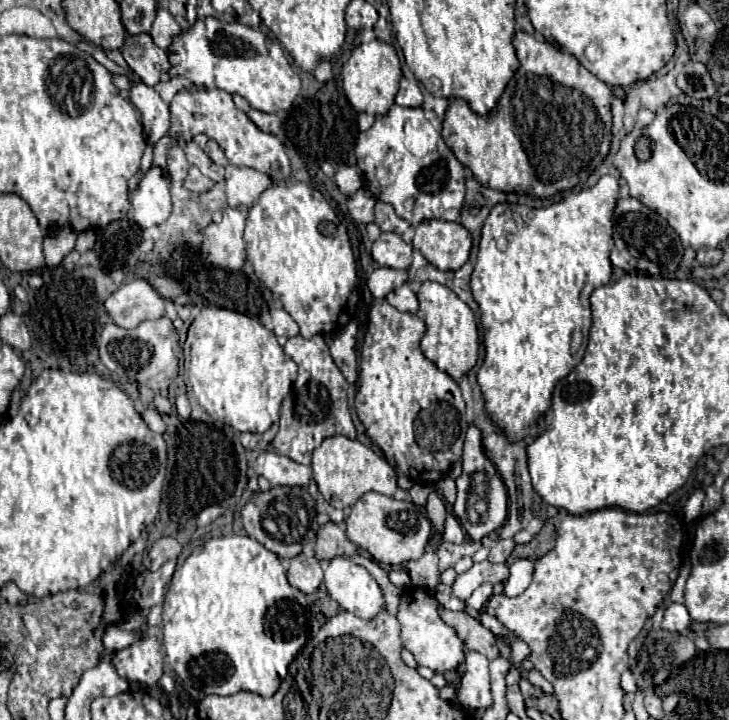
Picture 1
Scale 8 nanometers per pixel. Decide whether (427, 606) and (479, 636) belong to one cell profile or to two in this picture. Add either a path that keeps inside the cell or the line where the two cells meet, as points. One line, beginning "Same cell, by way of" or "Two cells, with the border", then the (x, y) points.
Two cells, with the border (439, 606), (438, 614), (440, 618), (448, 626), (456, 629), (458, 636), (464, 640), (468, 650)

